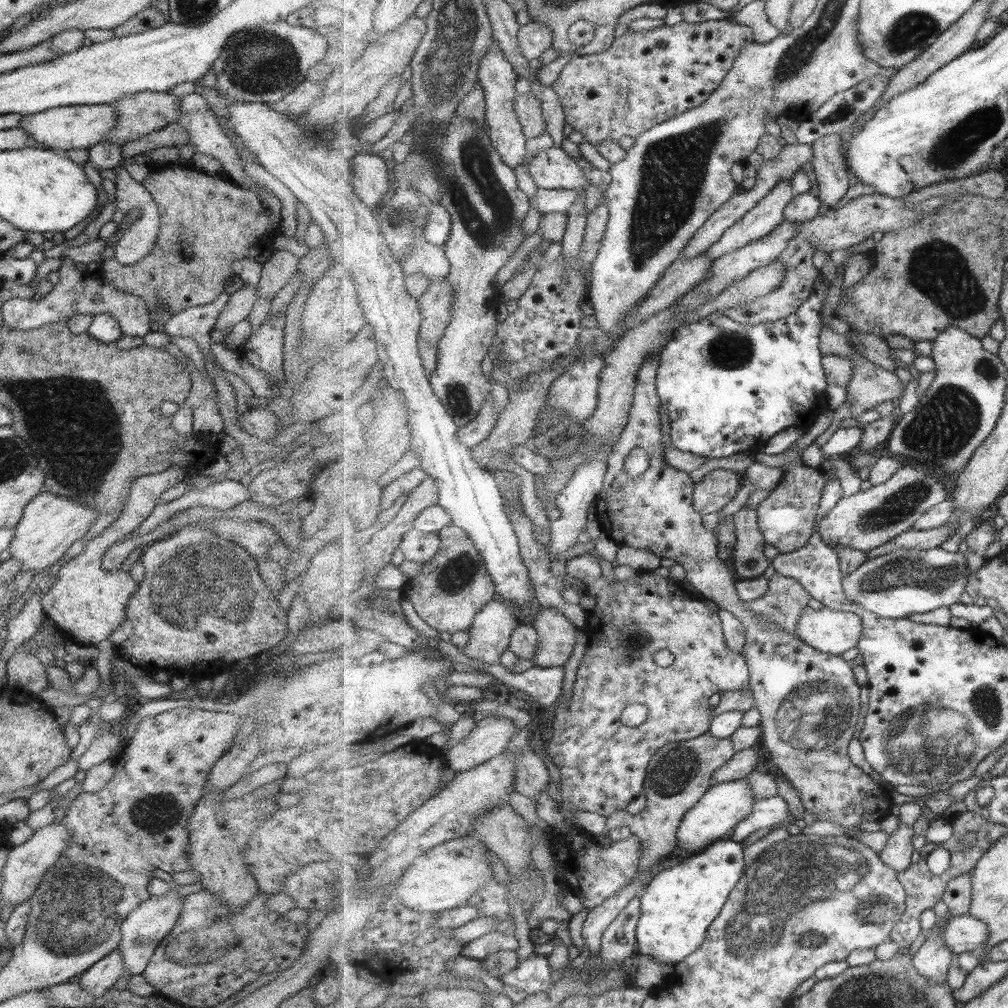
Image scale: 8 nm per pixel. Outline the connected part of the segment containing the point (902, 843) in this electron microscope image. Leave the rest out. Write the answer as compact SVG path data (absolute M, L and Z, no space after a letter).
M906 822L901 823L901 828L896 833L891 834L887 849L881 855L888 866L902 873L913 866L912 858L914 858L914 836L916 830L913 826L908 826Z

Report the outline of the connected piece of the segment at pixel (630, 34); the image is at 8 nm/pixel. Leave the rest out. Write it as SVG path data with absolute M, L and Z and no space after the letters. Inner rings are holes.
M730 19L720 20L720 22L699 23L692 23L683 20L675 26L664 24L662 27L653 30L628 30L624 35L616 39L616 42L612 45L612 48L609 51L586 56L576 54L574 59L566 65L566 69L564 69L562 76L552 86L557 90L558 96L562 98L562 104L564 104L567 114L567 122L573 126L574 130L584 134L586 142L597 147L597 145L601 144L604 140L616 140L618 142L619 140L622 140L624 136L631 136L637 141L637 138L642 136L644 132L656 128L656 126L670 120L671 118L679 117L688 110L702 106L708 98L719 89L719 86L723 85L728 73L734 68L738 57L742 55L742 49L746 47L748 41L755 41L752 29L745 24L734 23Z

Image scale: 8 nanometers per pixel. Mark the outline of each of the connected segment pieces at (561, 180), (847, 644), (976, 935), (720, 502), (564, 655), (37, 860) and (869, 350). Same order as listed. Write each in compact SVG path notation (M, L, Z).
M550 148L528 157L530 174L538 186L547 189L577 190L590 184L584 166L564 148Z
M826 606L819 610L812 607L804 610L799 630L808 644L837 655L858 648L866 631L858 613Z
M970 913L954 915L944 925L944 940L956 955L974 954L983 950L990 941L990 926Z
M721 469L710 472L697 486L696 510L702 514L720 513L730 504L730 500L738 496L741 487L742 482L738 480L738 474L735 471Z
M543 608L534 627L540 633L540 645L533 662L536 667L564 666L572 658L578 636L578 628L560 610Z
M61 824L44 826L36 830L35 834L22 845L10 845L6 865L1 874L3 884L1 887L1 902L4 906L16 906L28 901L37 890L41 877L59 860L61 853L69 844L69 831Z
M854 332L854 334L856 336L852 336L853 342L861 354L885 370L894 373L898 370L898 364L891 358L892 349L885 336L860 332Z

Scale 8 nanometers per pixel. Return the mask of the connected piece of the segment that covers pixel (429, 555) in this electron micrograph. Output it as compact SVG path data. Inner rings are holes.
M414 528L406 533L400 551L404 552L406 560L425 564L438 554L442 541L440 532L422 532Z

